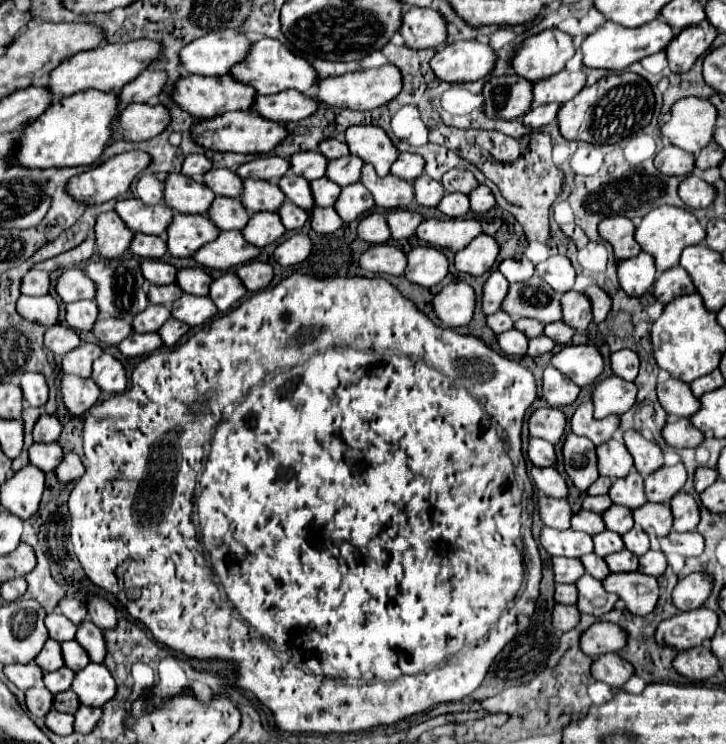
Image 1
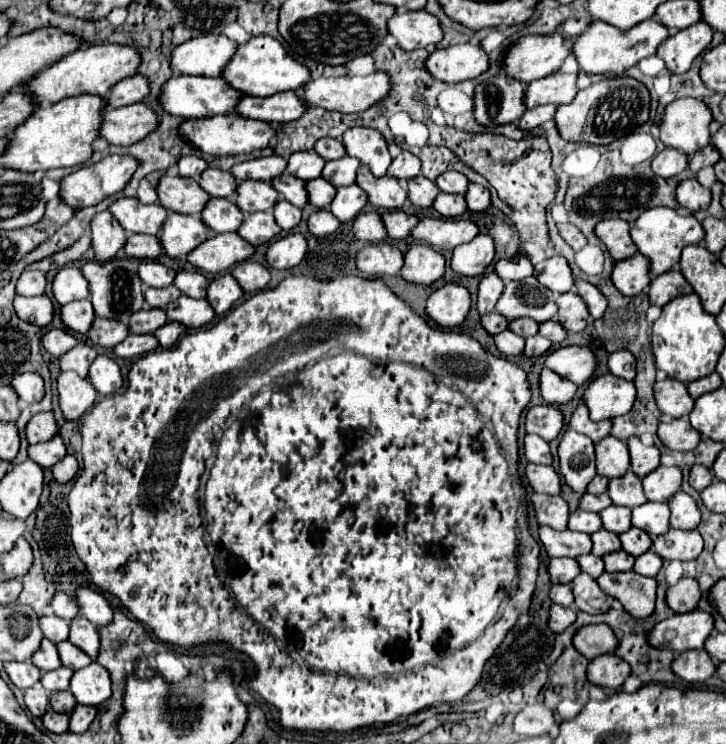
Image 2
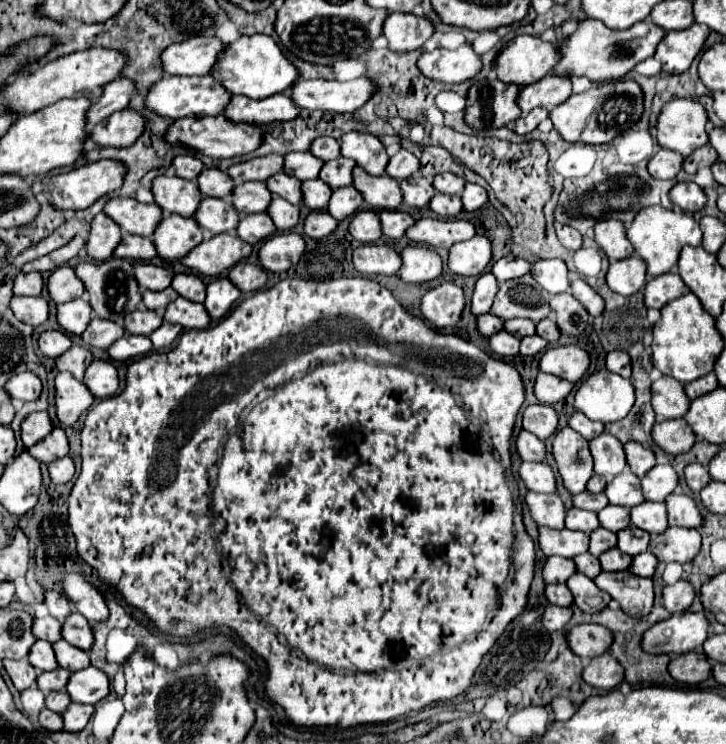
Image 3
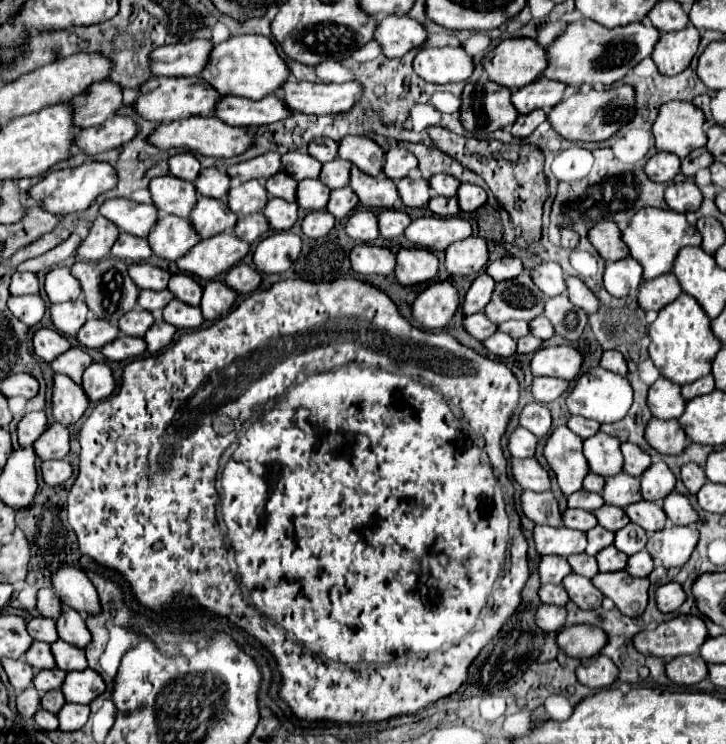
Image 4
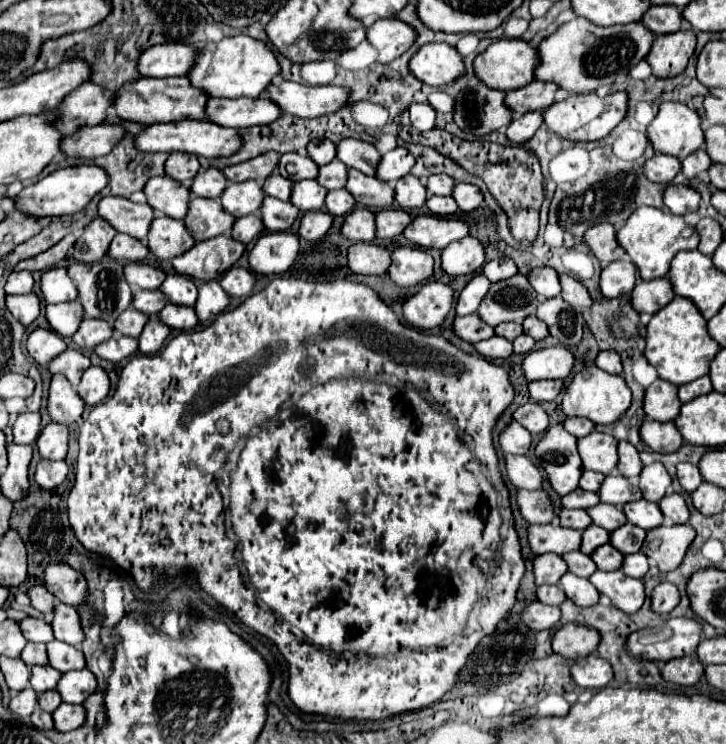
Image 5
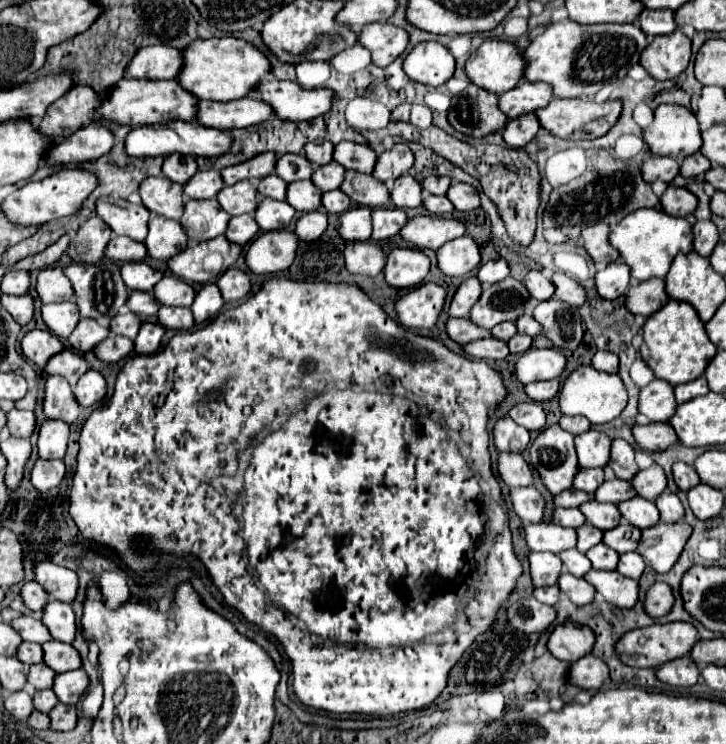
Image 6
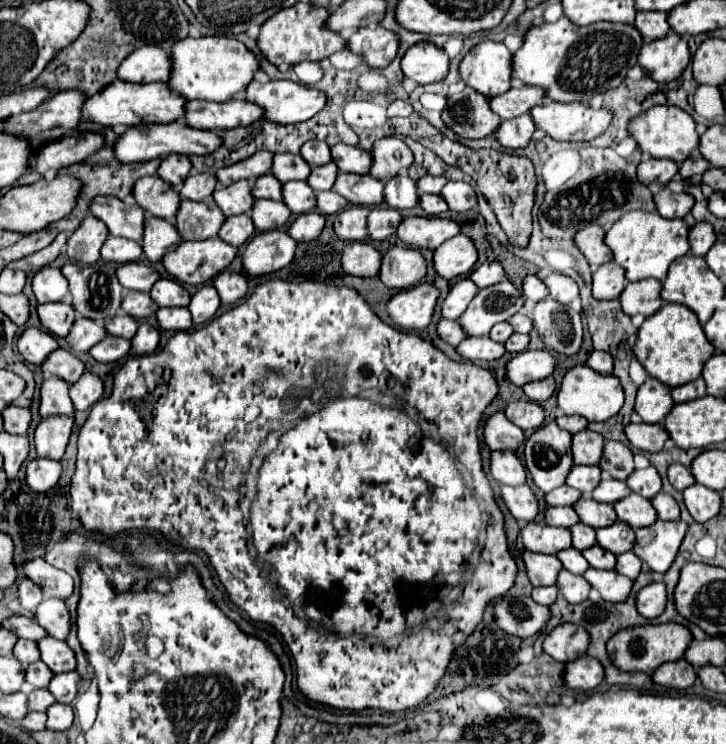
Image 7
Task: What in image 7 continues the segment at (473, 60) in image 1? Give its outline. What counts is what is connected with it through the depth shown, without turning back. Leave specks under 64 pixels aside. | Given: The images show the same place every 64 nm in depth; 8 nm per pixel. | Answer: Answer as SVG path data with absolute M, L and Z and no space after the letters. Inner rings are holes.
M418 42L402 56L402 72L416 84L440 82L448 74L448 56L432 42Z

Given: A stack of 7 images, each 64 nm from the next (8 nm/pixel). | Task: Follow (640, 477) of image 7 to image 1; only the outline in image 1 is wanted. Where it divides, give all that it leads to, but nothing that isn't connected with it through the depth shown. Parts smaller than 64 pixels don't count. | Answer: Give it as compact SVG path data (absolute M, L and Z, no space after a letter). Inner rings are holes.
M684 464L662 466L644 480L644 492L650 502L668 502L686 482Z

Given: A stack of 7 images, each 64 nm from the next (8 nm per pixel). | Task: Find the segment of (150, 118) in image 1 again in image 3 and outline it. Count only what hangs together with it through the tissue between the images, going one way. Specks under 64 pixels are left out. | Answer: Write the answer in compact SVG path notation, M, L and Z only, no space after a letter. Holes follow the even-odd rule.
M120 110L102 120L102 124L92 126L88 138L100 148L124 148L134 144L134 140L142 134L144 124L146 120L138 112Z

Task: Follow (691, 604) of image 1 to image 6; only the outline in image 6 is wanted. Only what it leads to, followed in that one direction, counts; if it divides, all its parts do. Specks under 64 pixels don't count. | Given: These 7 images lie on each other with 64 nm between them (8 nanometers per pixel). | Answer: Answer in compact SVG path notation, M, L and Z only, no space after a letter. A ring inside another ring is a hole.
M656 582L646 590L646 598L644 598L644 610L648 616L652 618L660 618L666 616L672 608L674 596L672 596L672 588L666 582Z

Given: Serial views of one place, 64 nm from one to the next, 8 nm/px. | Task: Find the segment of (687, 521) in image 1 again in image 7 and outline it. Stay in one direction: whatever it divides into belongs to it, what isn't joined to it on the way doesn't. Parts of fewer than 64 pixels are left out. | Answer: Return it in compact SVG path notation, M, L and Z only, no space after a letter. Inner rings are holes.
M658 492L650 502L652 502L658 518L662 518L662 520L678 520L680 518L680 508L672 496Z

